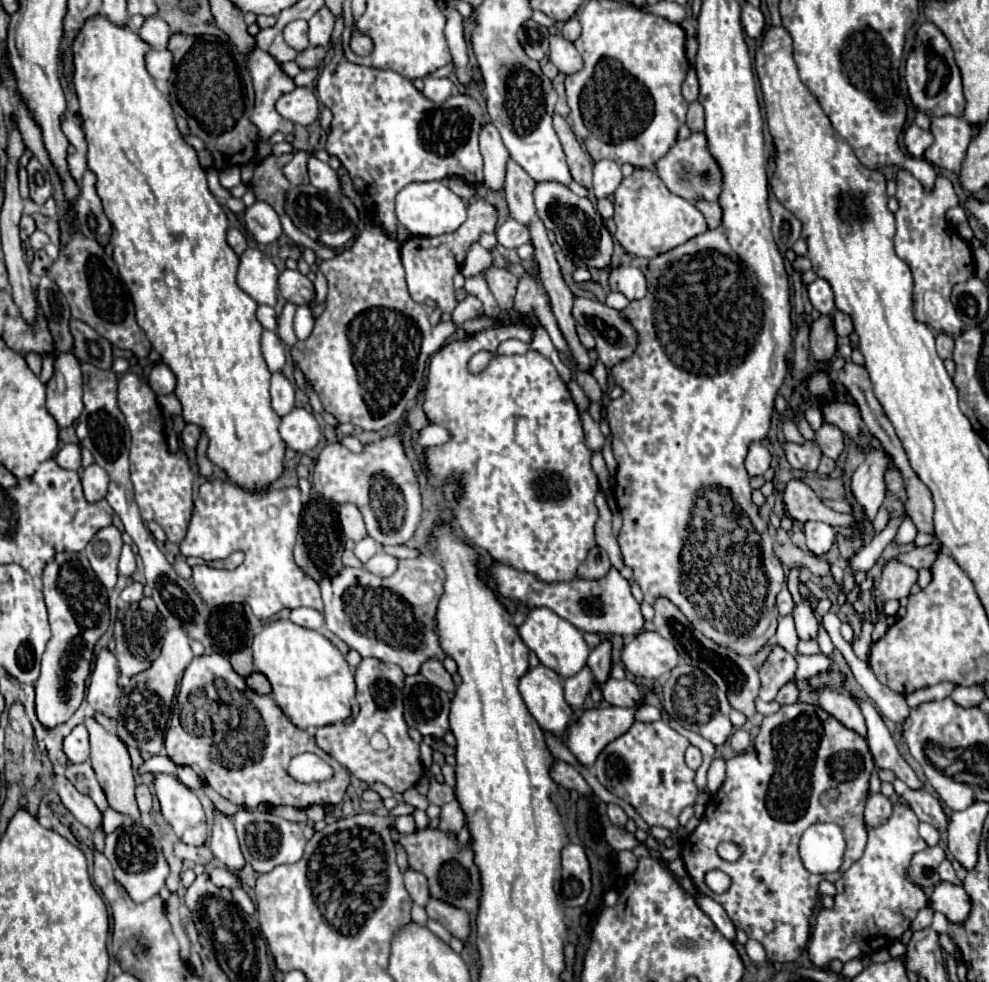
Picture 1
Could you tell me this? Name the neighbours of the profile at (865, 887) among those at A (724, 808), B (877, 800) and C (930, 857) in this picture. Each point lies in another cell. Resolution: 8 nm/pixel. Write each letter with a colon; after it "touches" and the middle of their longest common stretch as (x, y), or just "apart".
A: touches (858, 859)
B: touches (885, 822)
C: touches (909, 866)

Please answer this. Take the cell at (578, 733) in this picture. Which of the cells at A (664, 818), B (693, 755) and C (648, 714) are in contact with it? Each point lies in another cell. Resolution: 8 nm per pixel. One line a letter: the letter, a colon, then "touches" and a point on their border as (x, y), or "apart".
A: touches (611, 741)
B: apart
C: touches (637, 710)

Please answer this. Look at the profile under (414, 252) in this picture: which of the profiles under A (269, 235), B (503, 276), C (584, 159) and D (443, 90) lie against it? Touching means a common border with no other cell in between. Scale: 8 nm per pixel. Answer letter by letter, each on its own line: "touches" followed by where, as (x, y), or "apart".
A: apart
B: apart
C: apart
D: apart

